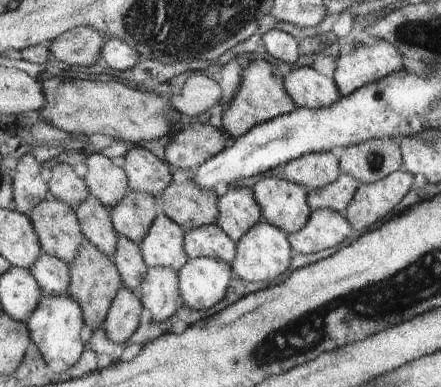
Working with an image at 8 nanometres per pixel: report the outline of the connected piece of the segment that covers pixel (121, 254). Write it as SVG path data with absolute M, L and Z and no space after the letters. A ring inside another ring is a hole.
M119 236L117 252L116 255L112 257L112 263L118 270L119 276L123 281L123 287L129 289L136 297L139 297L144 276L149 268L144 263L139 246Z

